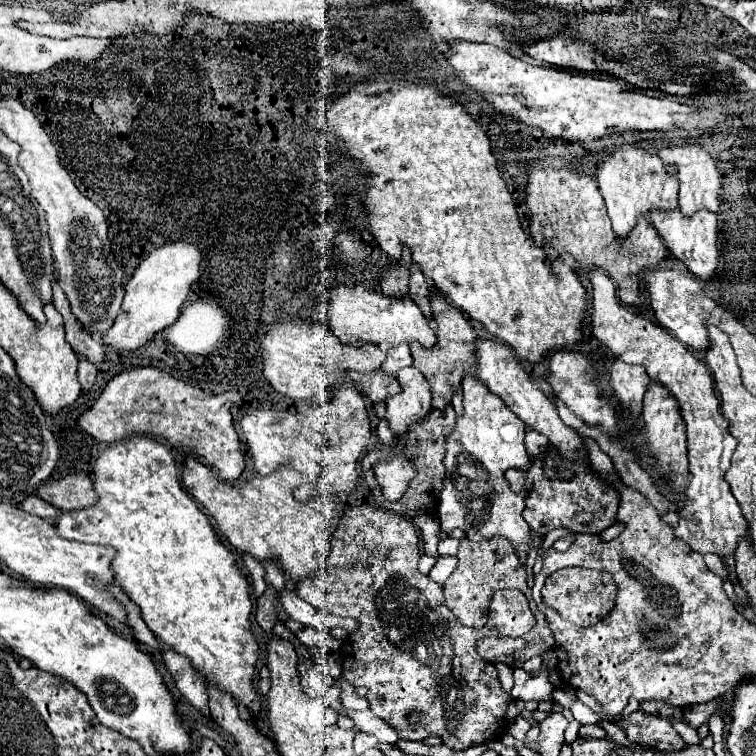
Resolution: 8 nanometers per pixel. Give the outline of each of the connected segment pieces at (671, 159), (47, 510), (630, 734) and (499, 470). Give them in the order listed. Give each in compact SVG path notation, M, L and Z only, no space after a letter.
M681 143L659 149L659 157L665 163L673 163L679 169L679 209L685 215L691 215L699 209L717 211L719 207L719 171L713 157L699 143Z
M37 495L23 497L23 499L19 501L19 505L21 505L21 509L25 509L27 513L35 513L35 515L45 517L45 519L55 519L55 517L59 515L59 511L57 511L53 505L49 505L47 501L43 501L43 499L37 497Z
M635 711L615 721L621 727L631 743L639 743L645 747L655 747L659 751L679 751L685 747L679 733L671 727L667 719L659 715L647 715L643 711Z
M465 375L461 387L463 415L457 417L453 431L445 435L445 487L439 503L441 529L449 533L459 527L471 541L505 535L519 545L519 557L525 561L529 543L529 525L521 515L525 507L525 491L509 491L509 483L503 479L503 473L511 467L529 467L529 455L523 443L525 423L477 377Z

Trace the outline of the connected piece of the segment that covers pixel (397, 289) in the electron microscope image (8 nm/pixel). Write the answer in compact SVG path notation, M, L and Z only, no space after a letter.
M403 247L401 259L389 259L391 265L387 267L387 273L379 281L379 287L389 297L407 297L407 275L409 275L409 263L411 263L411 251Z

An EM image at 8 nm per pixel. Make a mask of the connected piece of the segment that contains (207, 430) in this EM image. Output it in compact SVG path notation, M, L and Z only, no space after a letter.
M131 367L113 375L101 397L79 419L79 427L99 441L119 441L133 433L149 433L177 441L201 455L215 471L221 471L223 481L233 481L241 475L245 459L241 455L239 435L231 419L231 405L239 401L235 391L223 395L207 395L203 389L179 381L171 373L157 367Z

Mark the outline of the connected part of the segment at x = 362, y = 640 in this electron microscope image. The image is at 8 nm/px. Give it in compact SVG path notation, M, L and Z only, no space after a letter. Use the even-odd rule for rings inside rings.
M367 503L359 507L347 507L331 539L331 555L315 575L299 579L295 591L315 609L325 607L333 615L357 619L357 631L349 633L341 647L341 677L353 687L367 687L369 709L377 717L387 721L401 739L423 741L429 735L437 735L441 737L443 745L455 751L465 751L483 741L499 739L509 725L509 721L505 721L505 713L511 695L501 687L495 665L479 657L475 643L489 635L521 637L535 625L535 617L529 609L527 597L521 591L503 589L493 595L489 617L483 629L469 629L461 625L459 619L455 619L455 615L451 615L451 611L445 607L441 585L419 573L419 557L419 537L413 521L399 513L381 511ZM411 711L423 713L421 725L413 727L407 723L407 713Z

